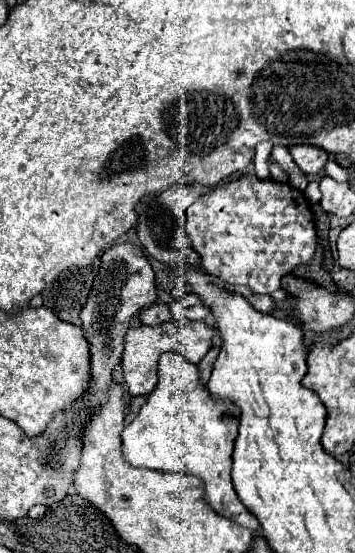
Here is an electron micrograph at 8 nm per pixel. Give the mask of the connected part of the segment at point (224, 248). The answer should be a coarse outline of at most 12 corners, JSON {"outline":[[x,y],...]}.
{"outline":[[241,175],[187,209],[207,273],[255,293],[313,259],[289,183]]}

